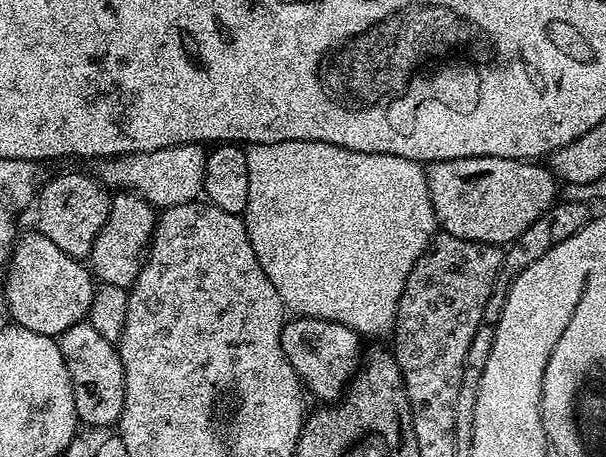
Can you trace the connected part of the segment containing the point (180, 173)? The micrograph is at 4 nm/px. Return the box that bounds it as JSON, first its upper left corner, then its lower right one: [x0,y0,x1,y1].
[97,144,208,210]

